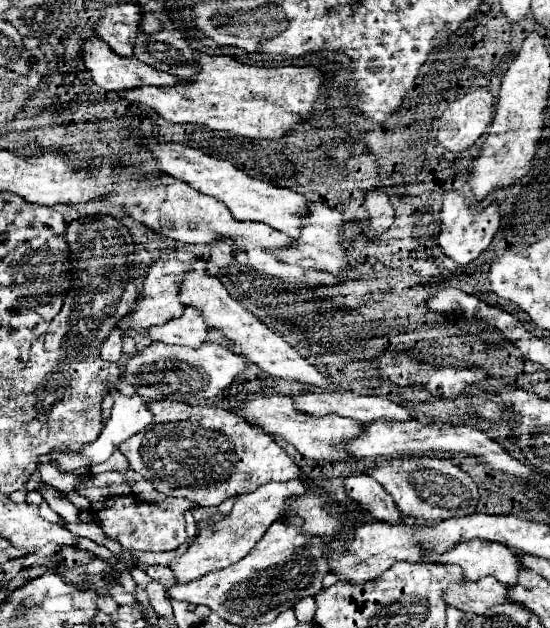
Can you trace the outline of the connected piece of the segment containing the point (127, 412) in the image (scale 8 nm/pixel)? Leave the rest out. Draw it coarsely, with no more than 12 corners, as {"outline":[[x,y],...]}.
{"outline":[[141,396],[115,398],[111,420],[81,452],[53,450],[61,472],[107,460],[153,422]]}

